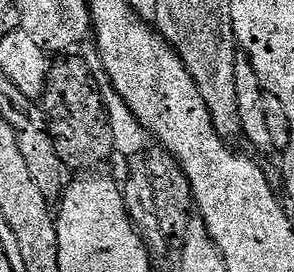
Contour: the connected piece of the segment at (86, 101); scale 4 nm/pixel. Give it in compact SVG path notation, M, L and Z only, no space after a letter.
M61 57L52 64L47 77L43 110L49 123L49 136L53 138L55 153L59 153L61 164L73 173L89 173L100 163L114 158L113 138L109 114L105 108L104 97L97 82L97 76L83 57Z

